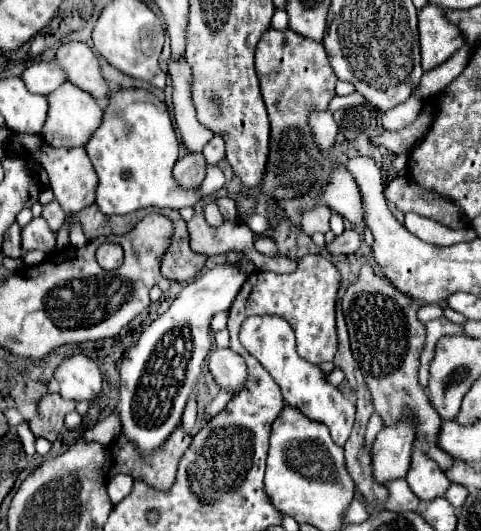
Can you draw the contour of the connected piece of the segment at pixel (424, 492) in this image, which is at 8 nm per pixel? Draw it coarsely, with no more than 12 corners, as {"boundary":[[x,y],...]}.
{"boundary":[[413,450],[407,480],[425,502],[451,484],[427,454]]}

